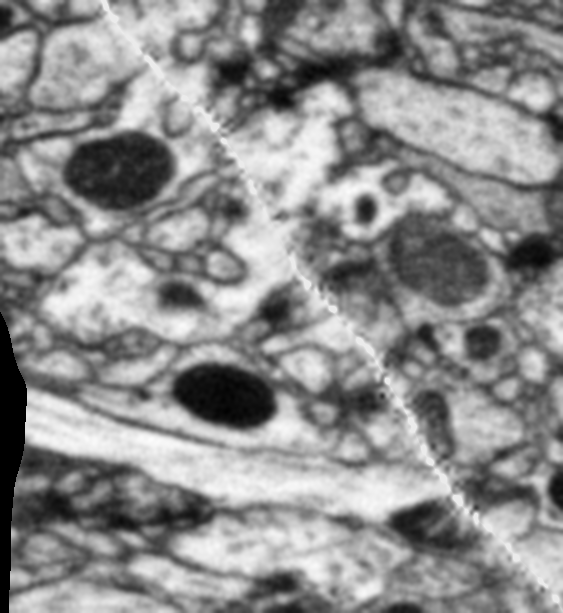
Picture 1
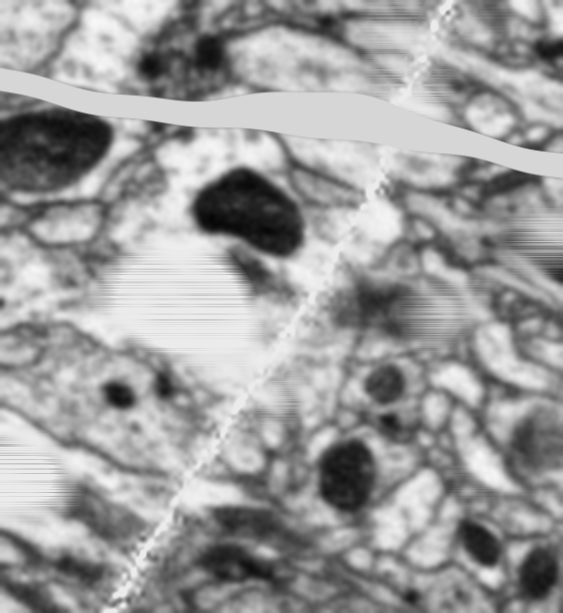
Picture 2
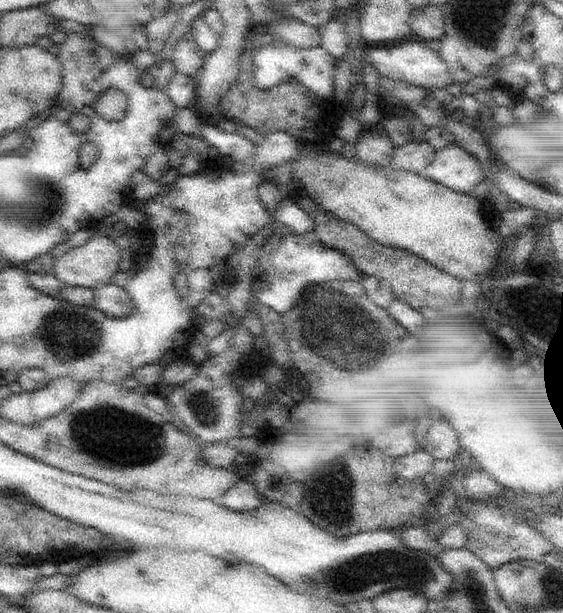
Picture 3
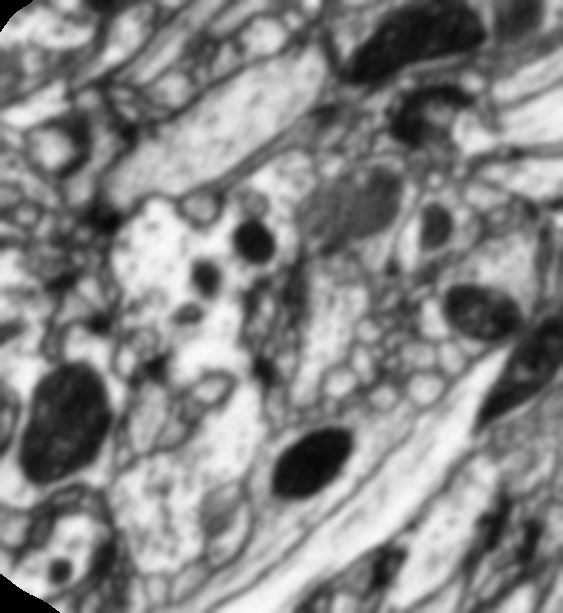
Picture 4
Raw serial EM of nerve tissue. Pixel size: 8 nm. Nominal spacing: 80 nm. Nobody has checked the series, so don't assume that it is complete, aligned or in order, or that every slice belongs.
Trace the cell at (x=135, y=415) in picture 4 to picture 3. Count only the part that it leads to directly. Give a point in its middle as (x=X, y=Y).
(x=88, y=266)

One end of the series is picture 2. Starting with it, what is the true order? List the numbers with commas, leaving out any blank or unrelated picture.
2, 4, 1, 3

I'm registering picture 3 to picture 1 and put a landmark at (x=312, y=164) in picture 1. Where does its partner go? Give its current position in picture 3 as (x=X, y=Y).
(x=237, y=230)

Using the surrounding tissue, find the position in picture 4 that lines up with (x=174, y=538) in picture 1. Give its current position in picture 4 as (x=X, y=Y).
(x=399, y=587)

